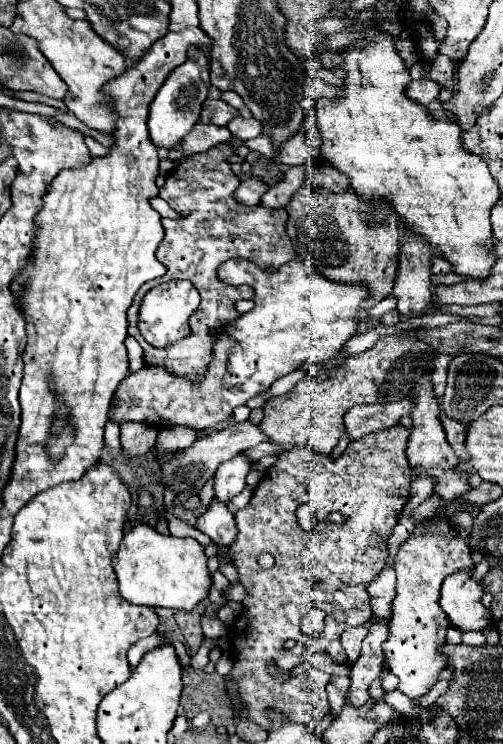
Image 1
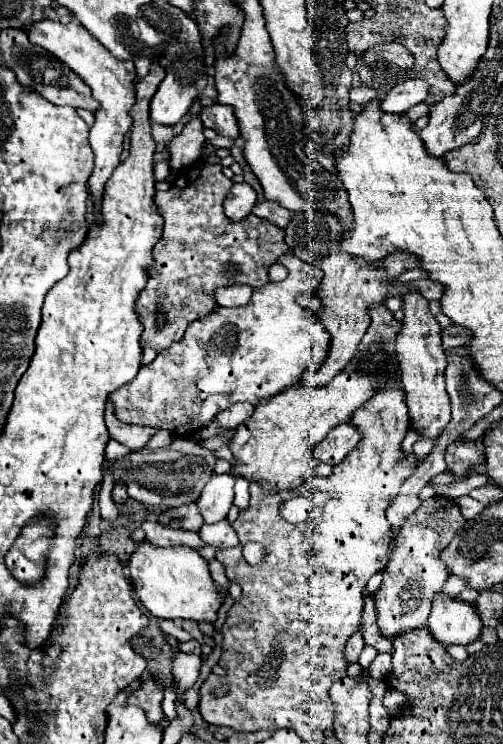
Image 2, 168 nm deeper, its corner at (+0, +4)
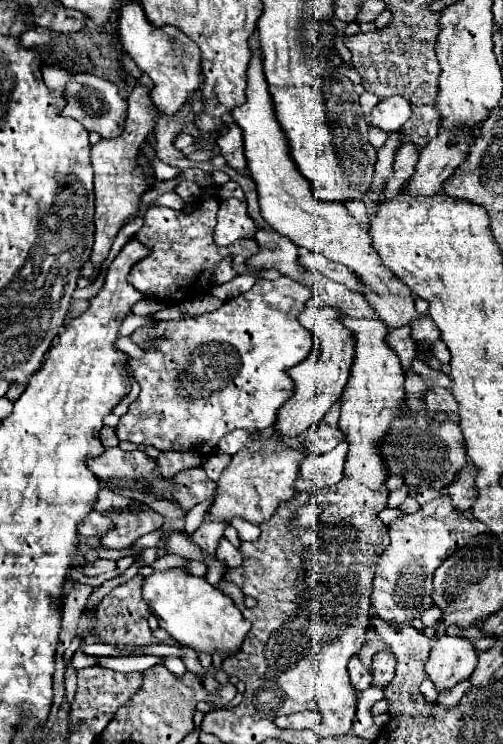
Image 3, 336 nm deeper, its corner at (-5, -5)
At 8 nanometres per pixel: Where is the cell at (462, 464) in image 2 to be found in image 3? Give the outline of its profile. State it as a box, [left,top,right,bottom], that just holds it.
[447,463,477,513]

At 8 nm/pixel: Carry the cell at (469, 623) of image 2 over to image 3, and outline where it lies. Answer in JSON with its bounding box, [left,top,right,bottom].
[425,633,477,691]

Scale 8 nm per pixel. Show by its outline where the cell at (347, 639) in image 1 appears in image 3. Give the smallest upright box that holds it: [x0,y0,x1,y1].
[349,655,373,691]

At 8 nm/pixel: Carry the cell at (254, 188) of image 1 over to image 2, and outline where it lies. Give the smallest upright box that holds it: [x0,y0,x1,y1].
[224,182,256,222]

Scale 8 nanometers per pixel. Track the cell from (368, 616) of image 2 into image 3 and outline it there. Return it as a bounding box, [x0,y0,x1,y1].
[371,649,395,689]

